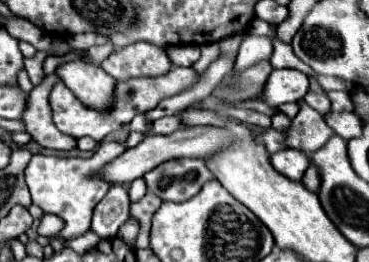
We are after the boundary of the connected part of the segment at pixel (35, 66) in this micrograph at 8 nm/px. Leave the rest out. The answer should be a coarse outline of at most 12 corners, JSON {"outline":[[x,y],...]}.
{"outline":[[37,51],[25,59],[25,69],[33,85],[43,81],[43,59],[47,53]]}

